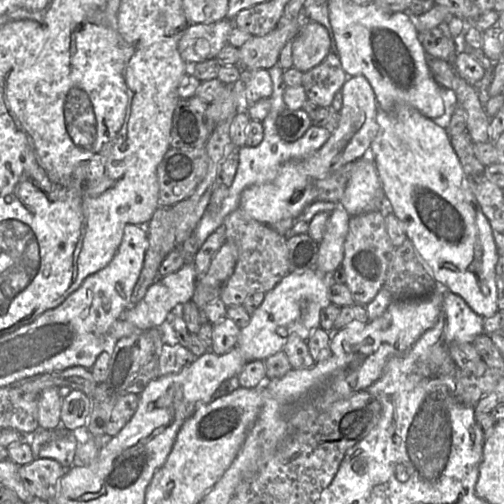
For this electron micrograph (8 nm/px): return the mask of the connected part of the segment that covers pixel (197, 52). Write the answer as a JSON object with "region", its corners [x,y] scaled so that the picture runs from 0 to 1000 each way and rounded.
{"region":[[[440,38],[425,46],[375,48],[353,83],[361,117],[383,129],[429,113],[452,85],[462,42]]]}

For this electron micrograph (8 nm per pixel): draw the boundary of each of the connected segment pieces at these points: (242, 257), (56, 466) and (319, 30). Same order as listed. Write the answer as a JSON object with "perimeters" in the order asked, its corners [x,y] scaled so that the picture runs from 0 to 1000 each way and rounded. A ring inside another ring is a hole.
{"perimeters":[[[[480,415],[448,429],[442,440],[448,480],[462,480],[472,494],[466,534],[446,560],[435,591],[450,609],[480,605],[506,579],[540,575],[573,540],[569,476],[563,466],[496,431]]],[[[75,907],[58,921],[38,925],[36,933],[44,960],[77,998],[95,998],[105,990],[129,935],[111,913]]],[[[607,42],[581,77],[581,133],[599,145],[633,129],[655,103],[655,75],[649,58],[623,42]]]]}

